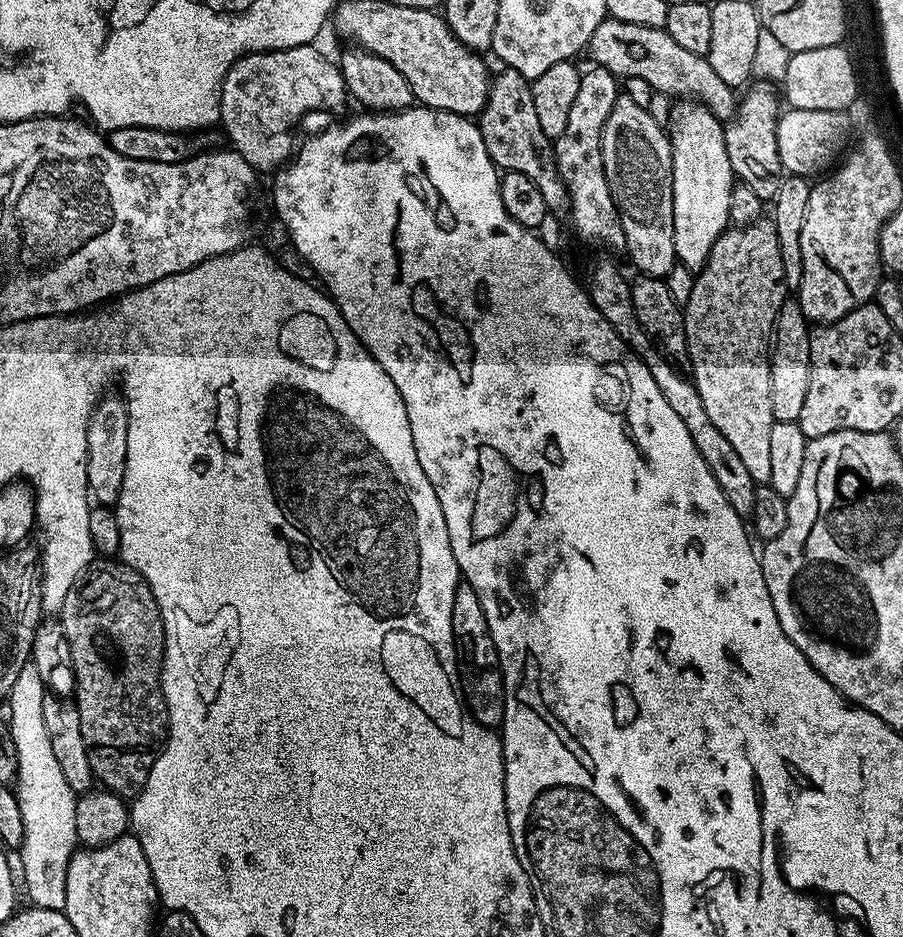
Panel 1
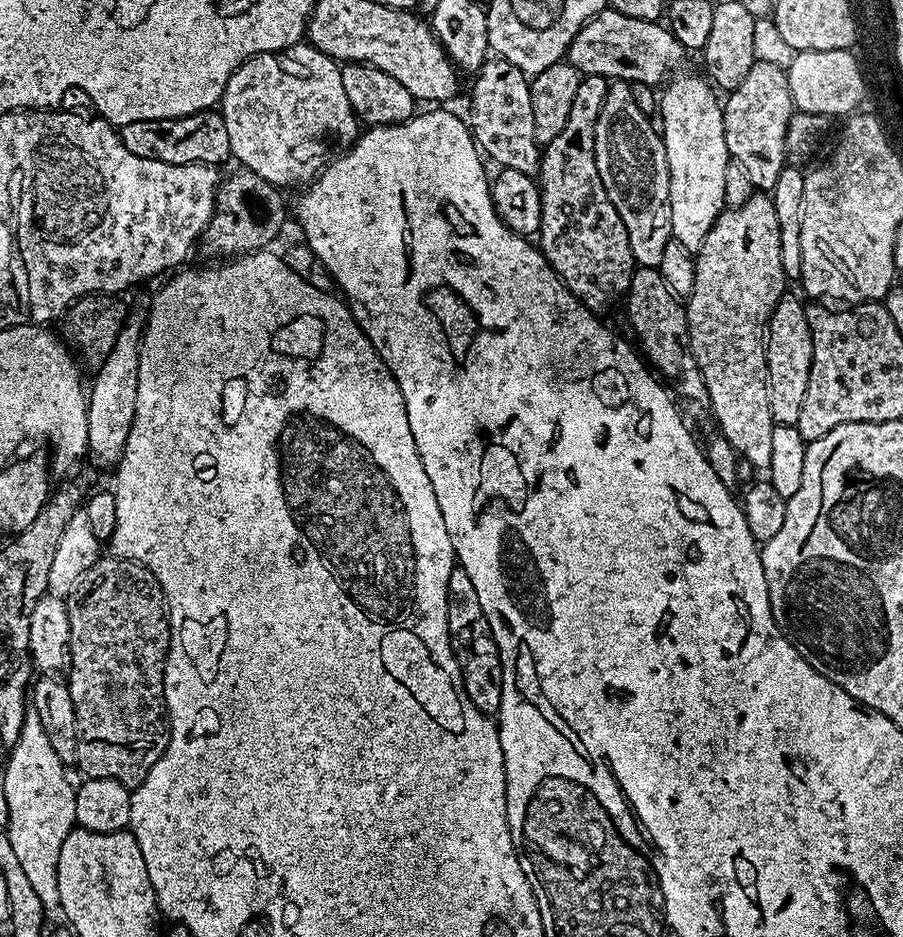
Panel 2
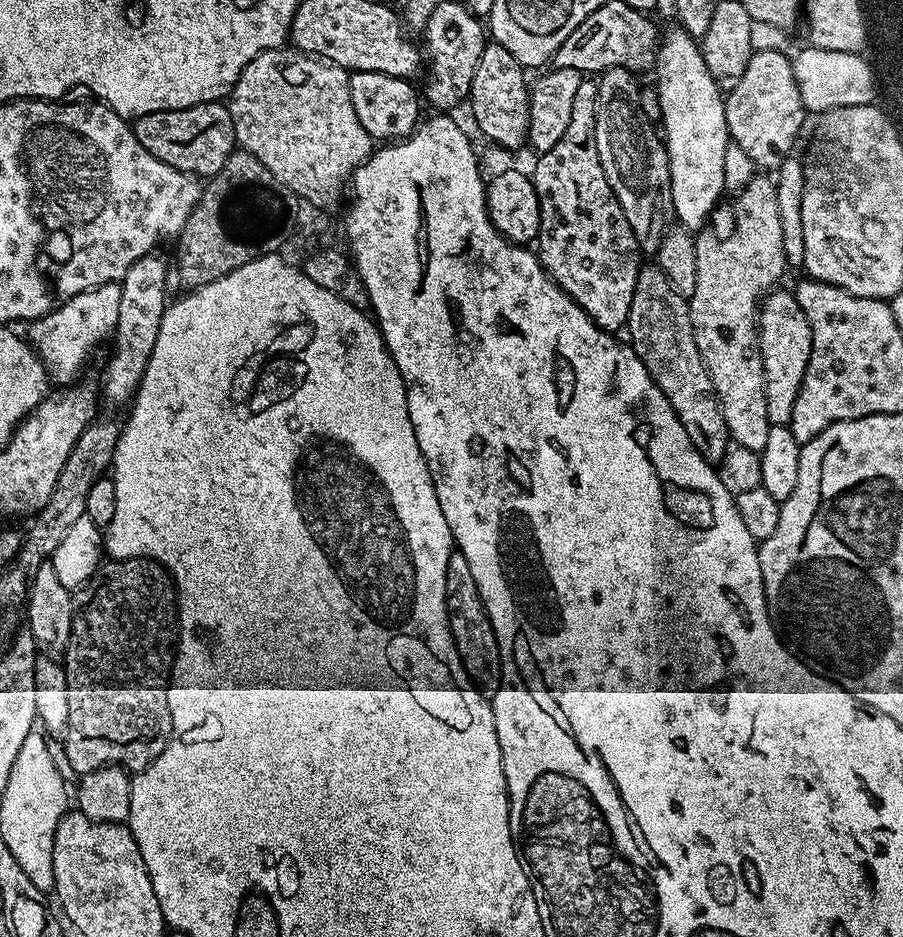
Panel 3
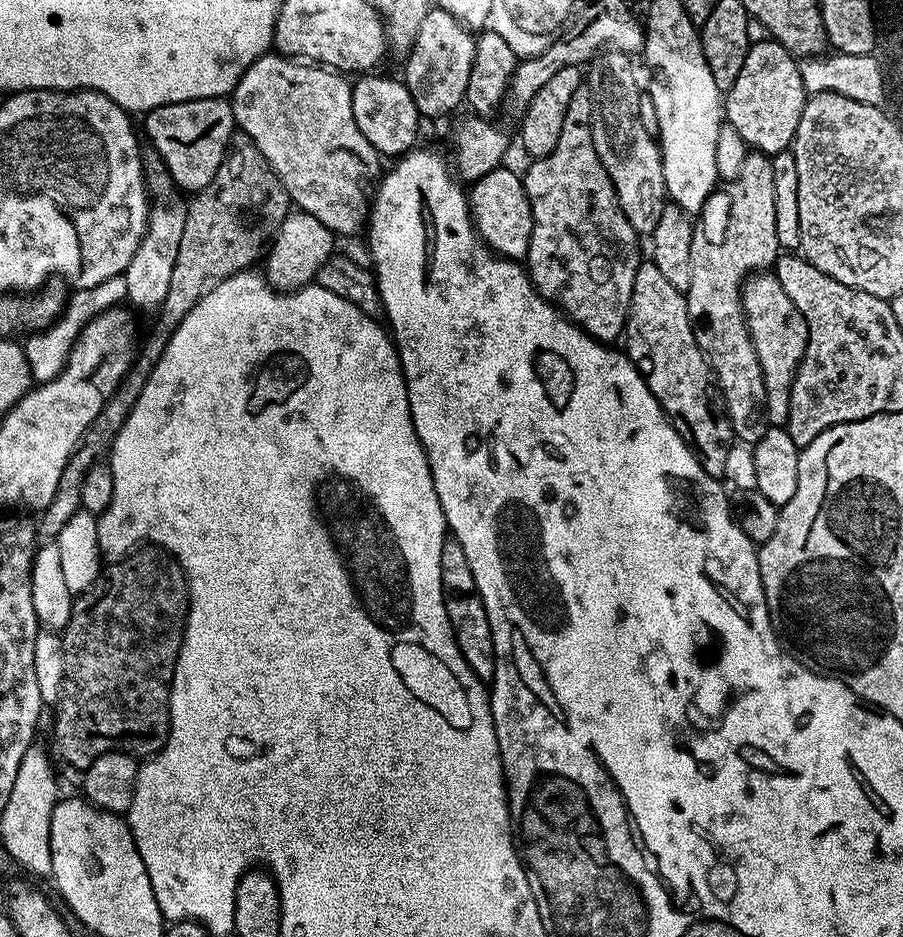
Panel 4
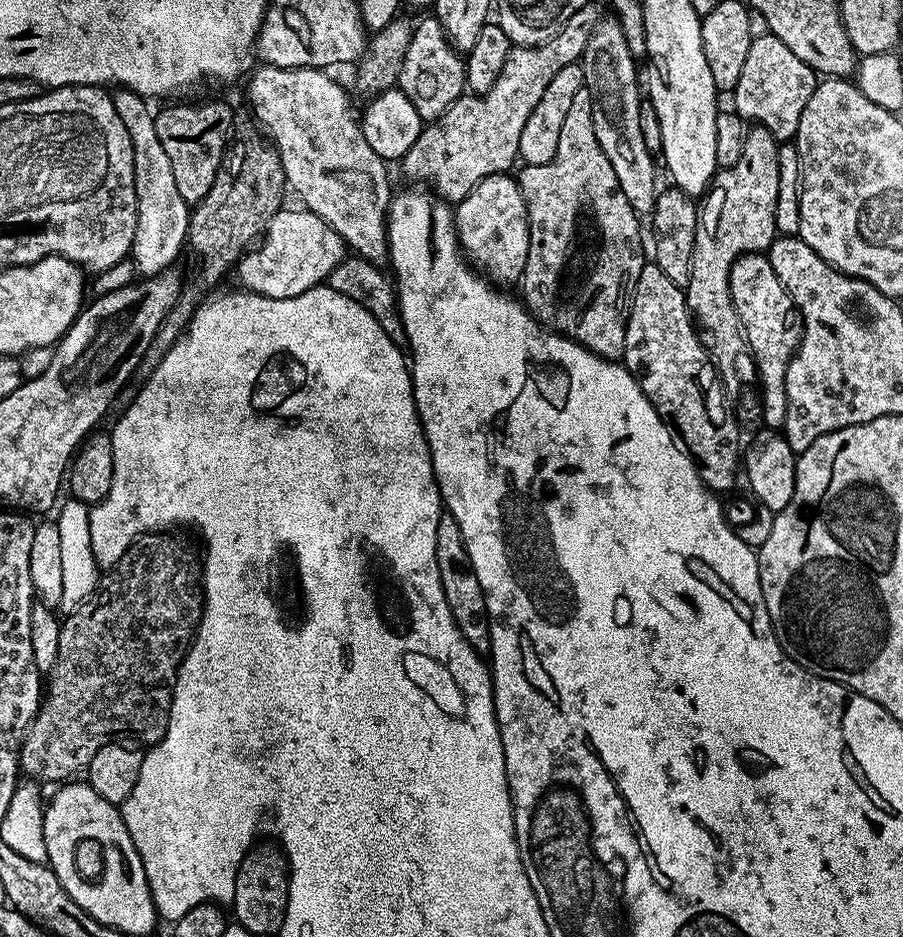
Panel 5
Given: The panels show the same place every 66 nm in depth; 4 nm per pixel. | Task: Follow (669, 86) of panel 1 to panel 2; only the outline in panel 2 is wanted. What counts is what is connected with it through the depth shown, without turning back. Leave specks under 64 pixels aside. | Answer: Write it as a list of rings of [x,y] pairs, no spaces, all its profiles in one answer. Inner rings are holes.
[[[606,6],[578,30],[576,37],[570,42],[566,60],[584,76],[605,76],[610,82],[626,80],[631,85],[648,83],[660,86],[673,71],[671,68],[683,56],[686,56],[686,49],[663,23],[630,18],[629,15],[618,14],[618,10]]]

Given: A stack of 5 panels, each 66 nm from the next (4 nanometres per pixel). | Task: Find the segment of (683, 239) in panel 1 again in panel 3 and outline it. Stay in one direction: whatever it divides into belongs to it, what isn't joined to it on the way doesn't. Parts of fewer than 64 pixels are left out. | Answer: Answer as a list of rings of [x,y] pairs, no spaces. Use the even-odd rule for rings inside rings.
[[[672,26],[665,36],[663,33],[659,37],[654,65],[655,72],[654,87],[660,96],[660,120],[662,125],[664,124],[662,139],[668,150],[668,165],[670,166],[672,210],[679,227],[686,228],[695,234],[708,223],[712,212],[725,195],[722,182],[722,157],[726,152],[726,146],[730,143],[726,126],[726,110],[724,109],[725,97],[714,82],[714,78],[710,78],[710,70],[706,70],[701,45],[693,40],[690,34],[686,34],[684,28],[679,26]]]

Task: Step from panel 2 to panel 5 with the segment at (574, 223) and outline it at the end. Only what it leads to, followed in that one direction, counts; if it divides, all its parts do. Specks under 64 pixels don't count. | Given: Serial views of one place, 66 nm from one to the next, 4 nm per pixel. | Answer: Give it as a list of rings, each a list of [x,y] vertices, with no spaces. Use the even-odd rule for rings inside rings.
[[[583,87],[578,90],[578,95],[575,96],[574,103],[566,114],[562,125],[562,134],[558,138],[558,154],[554,154],[554,158],[550,158],[550,162],[524,164],[521,169],[520,174],[518,173],[518,181],[522,198],[525,199],[529,222],[529,253],[526,255],[522,277],[522,285],[524,284],[522,299],[528,311],[544,327],[560,333],[561,336],[568,336],[571,340],[576,340],[584,348],[590,349],[591,352],[602,358],[619,361],[624,355],[624,347],[626,346],[626,326],[628,325],[628,315],[632,313],[632,295],[636,292],[638,274],[642,274],[646,257],[644,257],[644,248],[640,245],[641,217],[632,209],[630,202],[626,202],[626,194],[622,194],[622,186],[618,184],[618,174],[614,174],[614,166],[610,166],[610,158],[606,158],[602,146],[598,144],[598,134],[594,134],[594,106],[588,88]]]

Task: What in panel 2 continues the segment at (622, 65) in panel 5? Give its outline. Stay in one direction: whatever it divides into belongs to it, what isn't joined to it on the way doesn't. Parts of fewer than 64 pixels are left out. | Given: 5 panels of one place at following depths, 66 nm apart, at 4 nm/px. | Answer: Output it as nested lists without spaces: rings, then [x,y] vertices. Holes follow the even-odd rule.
[[[614,80],[606,90],[596,127],[598,174],[610,202],[614,202],[614,210],[618,210],[622,218],[622,226],[626,226],[637,265],[659,268],[662,254],[666,254],[666,246],[672,239],[670,166],[666,162],[664,137],[657,125],[651,124],[650,116],[638,110],[631,88],[626,80]]]

